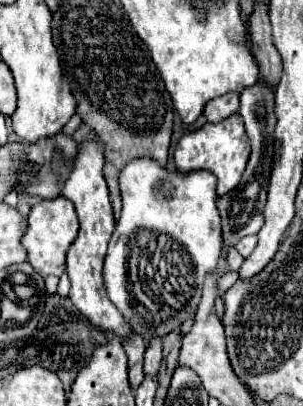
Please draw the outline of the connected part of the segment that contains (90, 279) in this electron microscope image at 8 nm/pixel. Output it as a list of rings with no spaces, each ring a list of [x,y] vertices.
[[[93,137],[93,141],[85,141],[75,163],[73,163],[73,171],[67,177],[65,185],[63,185],[63,197],[67,197],[69,201],[73,201],[75,211],[79,215],[79,235],[73,241],[73,245],[67,251],[67,275],[71,279],[71,301],[73,305],[79,309],[79,313],[97,329],[111,333],[115,337],[119,337],[121,341],[129,339],[133,335],[129,321],[125,321],[125,317],[117,311],[117,307],[109,301],[107,291],[105,291],[105,283],[103,283],[103,259],[107,253],[107,243],[109,237],[115,229],[115,219],[113,219],[113,209],[111,209],[111,201],[109,201],[109,189],[105,185],[105,177],[103,177],[103,149],[101,143],[97,141],[97,137]]]

